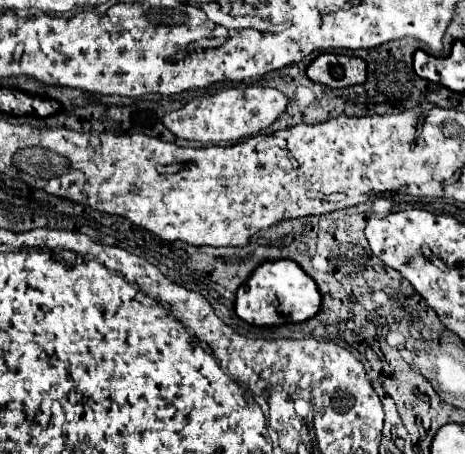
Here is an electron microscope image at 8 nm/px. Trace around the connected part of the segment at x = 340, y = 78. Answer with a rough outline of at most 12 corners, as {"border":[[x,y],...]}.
{"border":[[323,53],[307,77],[335,89],[365,83],[359,57]]}

